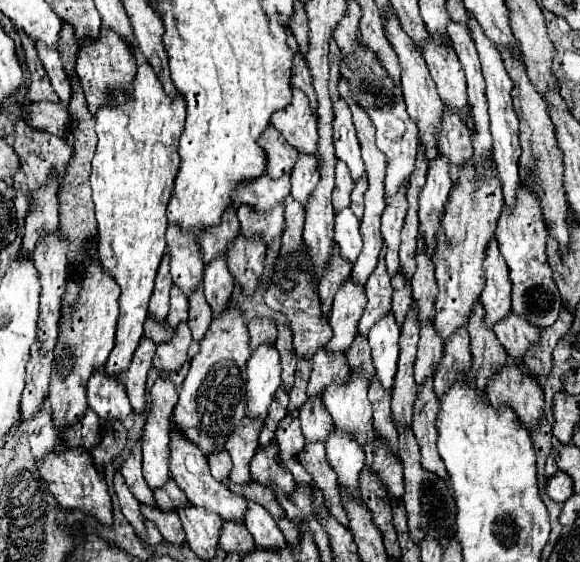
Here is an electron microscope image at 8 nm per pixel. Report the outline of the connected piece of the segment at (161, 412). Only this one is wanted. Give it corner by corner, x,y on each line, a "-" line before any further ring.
159,378
151,392
151,408
149,408
149,414
147,414
147,422
143,426
143,438
141,438
141,444
143,444
143,476
149,484
149,488
159,488
167,482
169,478
169,428
171,428
171,412
177,404
177,388
175,384
169,380
169,378

